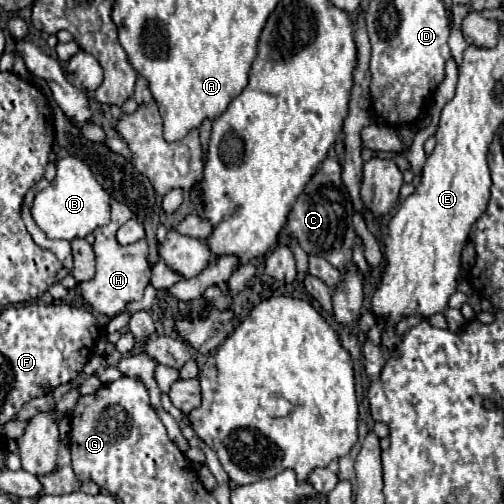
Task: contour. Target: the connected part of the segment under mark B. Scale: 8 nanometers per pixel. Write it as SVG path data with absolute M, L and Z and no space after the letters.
M68 154L58 160L56 178L50 182L50 186L36 196L32 216L48 238L62 238L68 242L74 238L86 238L98 226L110 222L110 194L104 190L104 186L100 186L96 174L80 156Z

